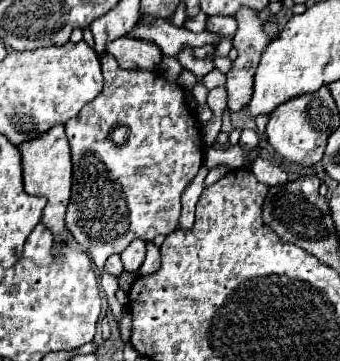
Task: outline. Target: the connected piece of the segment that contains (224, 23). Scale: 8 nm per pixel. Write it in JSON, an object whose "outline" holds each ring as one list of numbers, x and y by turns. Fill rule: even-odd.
{"outline":[[212,16,212,18,208,18,208,28,210,28,210,32,234,36,238,22,234,22,234,18,230,18,230,16]]}

